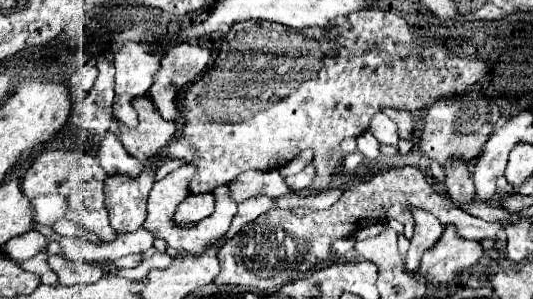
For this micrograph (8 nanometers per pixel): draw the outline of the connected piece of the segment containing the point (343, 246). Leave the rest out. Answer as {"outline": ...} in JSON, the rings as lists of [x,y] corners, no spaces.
{"outline":[[[340,238],[333,242],[332,249],[340,255],[346,256],[348,253],[354,249],[354,238]]]}

